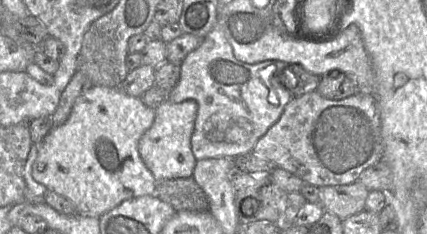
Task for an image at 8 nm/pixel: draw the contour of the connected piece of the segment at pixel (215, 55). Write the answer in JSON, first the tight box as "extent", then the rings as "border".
{"extent":[167,22,293,160],"border":[[[218,22],[216,23],[204,37],[203,43],[190,52],[180,64],[179,82],[167,94],[167,99],[173,103],[192,99],[198,104],[195,127],[191,137],[191,149],[197,160],[234,159],[253,150],[257,141],[279,120],[285,106],[293,99],[290,91],[280,82],[280,75],[288,65],[279,60],[267,60],[254,64],[238,60],[234,56],[233,48],[227,41],[221,26]]]}

